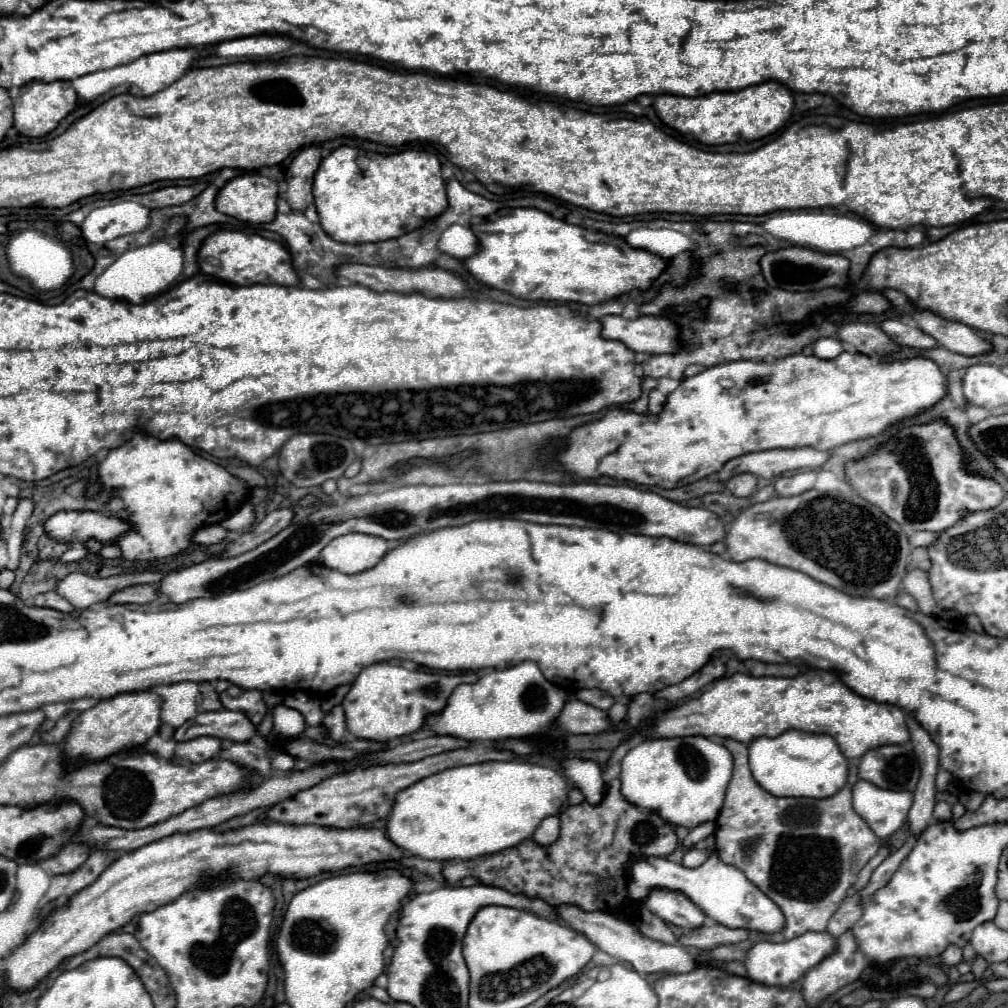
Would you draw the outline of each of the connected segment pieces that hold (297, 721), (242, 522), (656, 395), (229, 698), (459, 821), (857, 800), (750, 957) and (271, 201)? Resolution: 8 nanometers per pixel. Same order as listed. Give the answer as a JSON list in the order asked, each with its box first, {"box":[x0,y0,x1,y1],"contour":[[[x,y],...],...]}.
[{"box":[273,704,305,738],"contour":[[[285,704],[273,708],[273,736],[279,738],[297,738],[305,730],[305,718],[299,710]]]},{"box":[221,502,253,532],"contour":[[[245,502],[237,512],[233,512],[229,518],[225,518],[221,522],[221,526],[229,528],[229,530],[239,530],[239,532],[253,528],[253,506],[249,502]]]},{"box":[649,388,667,414],"contour":[[[657,388],[651,390],[651,394],[649,394],[649,412],[651,412],[651,414],[659,414],[659,412],[663,410],[665,400],[667,400],[667,396],[661,394]]]},{"box":[219,686,267,726],"contour":[[[229,686],[225,692],[219,694],[219,700],[225,709],[245,712],[245,716],[255,726],[259,726],[267,714],[267,706],[259,690],[241,690],[237,686]]]},{"box":[387,762,567,860],"contour":[[[481,762],[447,768],[401,790],[387,836],[419,858],[469,860],[521,844],[543,818],[561,816],[567,806],[567,782],[559,770],[529,762]]]},{"box":[853,780,913,838],"contour":[[[867,780],[853,784],[853,810],[873,828],[877,838],[889,838],[901,828],[913,804],[911,792],[883,790]]]},{"box":[743,932,835,986],"contour":[[[807,932],[807,934],[801,934],[787,942],[761,940],[761,942],[753,944],[745,954],[743,964],[747,968],[747,976],[751,980],[757,980],[759,984],[789,986],[789,984],[797,982],[809,968],[813,968],[813,964],[819,964],[825,956],[829,956],[829,952],[833,952],[833,948],[835,948],[833,940],[835,938],[827,932]]]},{"box":[215,174,277,222],"contour":[[[241,174],[215,196],[215,208],[243,222],[269,222],[277,214],[277,182],[261,174]]]}]

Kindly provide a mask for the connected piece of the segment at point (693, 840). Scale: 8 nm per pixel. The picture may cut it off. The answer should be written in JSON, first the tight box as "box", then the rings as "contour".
{"box":[683,822,715,848],"contour":[[[703,822],[703,824],[699,824],[699,826],[695,826],[693,830],[689,830],[689,834],[687,834],[687,838],[683,840],[683,844],[685,844],[685,848],[693,848],[693,846],[697,846],[697,844],[701,844],[707,836],[711,836],[715,832],[715,822]]]}

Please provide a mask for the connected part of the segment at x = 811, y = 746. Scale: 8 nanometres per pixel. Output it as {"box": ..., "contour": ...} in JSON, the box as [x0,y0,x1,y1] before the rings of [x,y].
{"box":[749,730,847,796],"contour":[[[787,730],[777,738],[757,738],[749,744],[749,766],[761,788],[773,796],[833,796],[847,782],[847,758],[829,734]]]}

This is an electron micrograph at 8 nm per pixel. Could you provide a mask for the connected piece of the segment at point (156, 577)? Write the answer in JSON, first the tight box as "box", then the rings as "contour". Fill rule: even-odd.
{"box":[57,572,167,610],"contour":[[[133,572],[133,574],[119,574],[119,576],[109,576],[109,578],[91,578],[87,574],[69,574],[65,580],[59,582],[57,594],[69,600],[77,610],[91,608],[95,604],[105,604],[111,594],[137,586],[137,584],[159,584],[167,572]]]}

